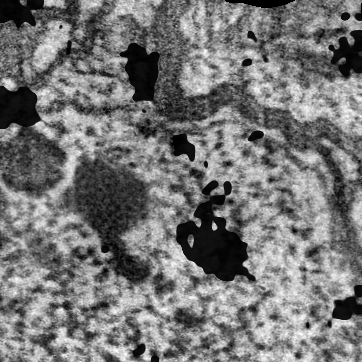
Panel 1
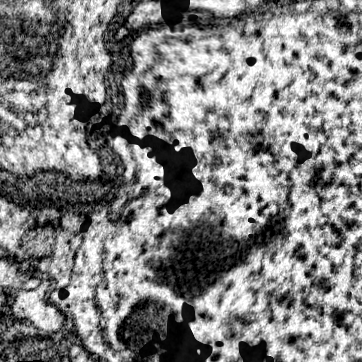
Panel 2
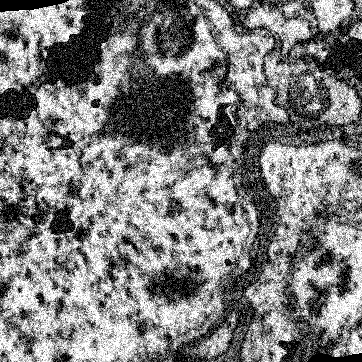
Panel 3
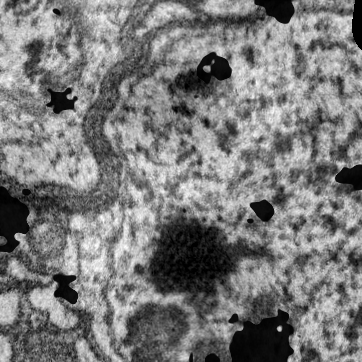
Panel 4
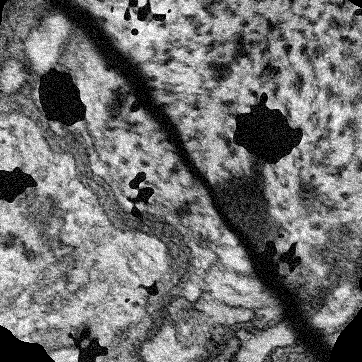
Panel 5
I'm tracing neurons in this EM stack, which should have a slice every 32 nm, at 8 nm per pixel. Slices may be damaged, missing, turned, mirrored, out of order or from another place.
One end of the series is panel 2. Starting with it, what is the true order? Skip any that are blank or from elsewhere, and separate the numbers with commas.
2, 1, 5, 4, 3

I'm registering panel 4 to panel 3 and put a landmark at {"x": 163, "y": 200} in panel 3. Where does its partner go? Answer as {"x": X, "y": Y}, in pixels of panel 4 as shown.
{"x": 190, "y": 165}

